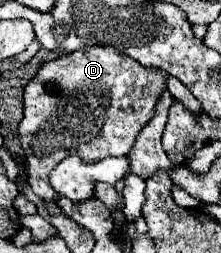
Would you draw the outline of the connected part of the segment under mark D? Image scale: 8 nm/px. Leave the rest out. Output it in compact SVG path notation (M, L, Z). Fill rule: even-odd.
M89 46L67 56L45 62L37 76L25 86L25 116L19 124L21 146L27 156L27 182L43 202L57 202L49 174L67 156L75 154L87 162L97 162L107 156L127 156L137 134L153 118L153 106L165 90L167 74L163 70L147 70L133 58L127 58L113 46Z

